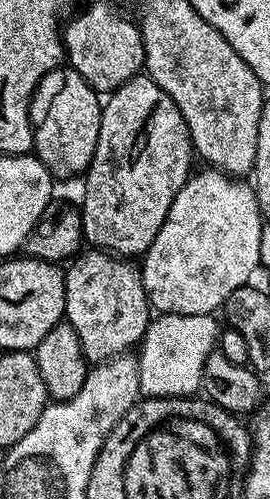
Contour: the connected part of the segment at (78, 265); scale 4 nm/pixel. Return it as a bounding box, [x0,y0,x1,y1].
[64,250,151,362]

